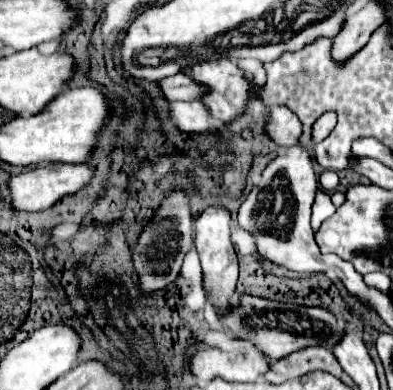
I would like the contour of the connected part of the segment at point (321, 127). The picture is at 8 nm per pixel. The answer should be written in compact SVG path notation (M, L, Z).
M323 115L315 125L313 125L313 139L325 139L325 135L335 127L335 115Z

